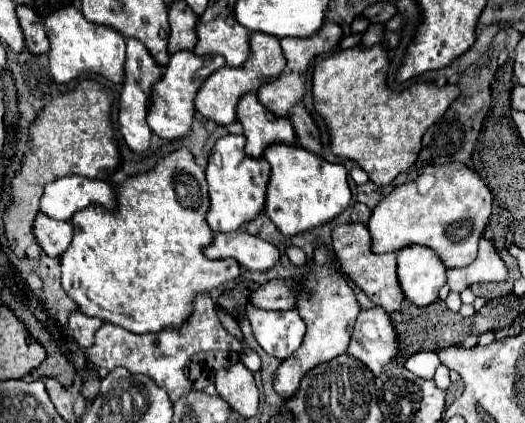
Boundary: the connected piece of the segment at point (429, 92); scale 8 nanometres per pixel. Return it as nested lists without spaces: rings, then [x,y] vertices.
[[[360,45],[336,51],[328,59],[316,63],[312,73],[312,99],[316,113],[324,119],[328,133],[330,133],[330,151],[338,157],[354,159],[370,177],[370,181],[378,187],[390,185],[398,173],[412,167],[420,153],[420,139],[424,131],[434,125],[450,107],[450,103],[458,97],[460,89],[456,85],[439,87],[434,82],[421,82],[402,91],[394,93],[386,87],[386,73],[388,73],[388,55],[384,45],[374,45],[364,49]]]

